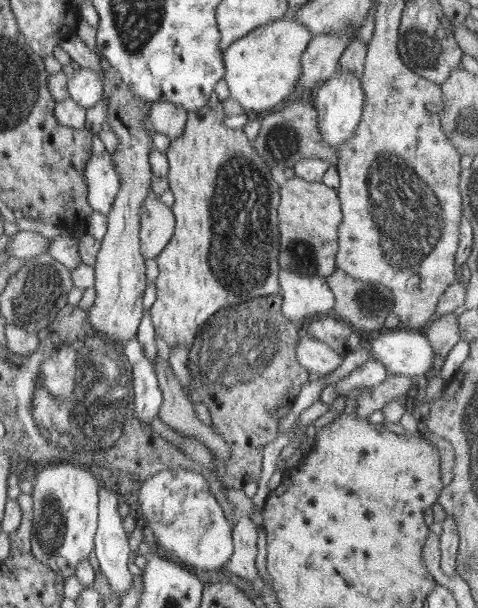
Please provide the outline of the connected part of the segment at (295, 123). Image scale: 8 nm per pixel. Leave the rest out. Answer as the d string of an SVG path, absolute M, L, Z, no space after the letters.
M296 101L274 109L260 121L259 133L252 142L253 149L269 164L270 168L293 167L297 159L321 158L331 165L337 164L336 148L323 141L318 130L318 113L311 101Z

